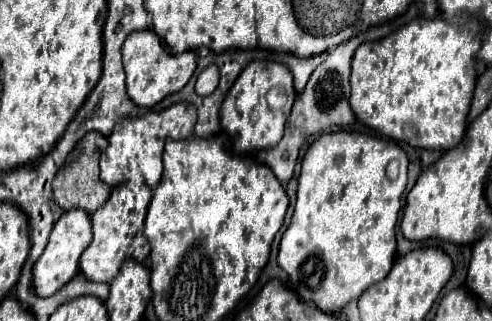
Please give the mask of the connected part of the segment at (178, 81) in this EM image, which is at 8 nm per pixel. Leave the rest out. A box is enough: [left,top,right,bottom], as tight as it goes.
[123,30,191,108]

